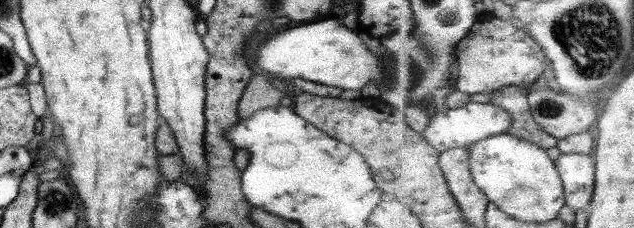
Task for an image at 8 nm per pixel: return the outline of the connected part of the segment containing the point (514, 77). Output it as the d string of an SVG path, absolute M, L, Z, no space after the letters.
M484 19L477 21L468 35L457 45L457 61L459 67L455 89L468 94L489 94L504 86L533 85L540 77L546 76L551 70L550 61L542 46L528 32L520 30L508 19Z

